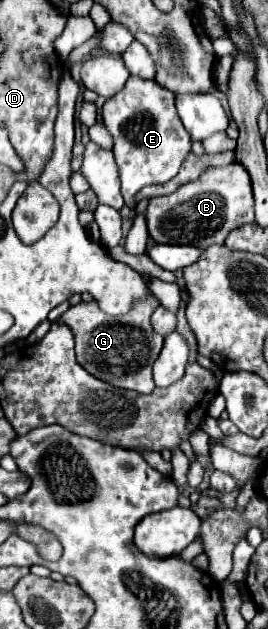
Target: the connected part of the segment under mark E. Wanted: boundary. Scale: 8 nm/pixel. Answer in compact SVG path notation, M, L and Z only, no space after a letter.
M136 75L128 77L124 89L104 103L102 119L114 139L114 159L120 173L122 197L128 207L134 207L134 195L144 185L166 183L176 177L192 153L192 137L176 113L174 93L156 81L146 81Z

